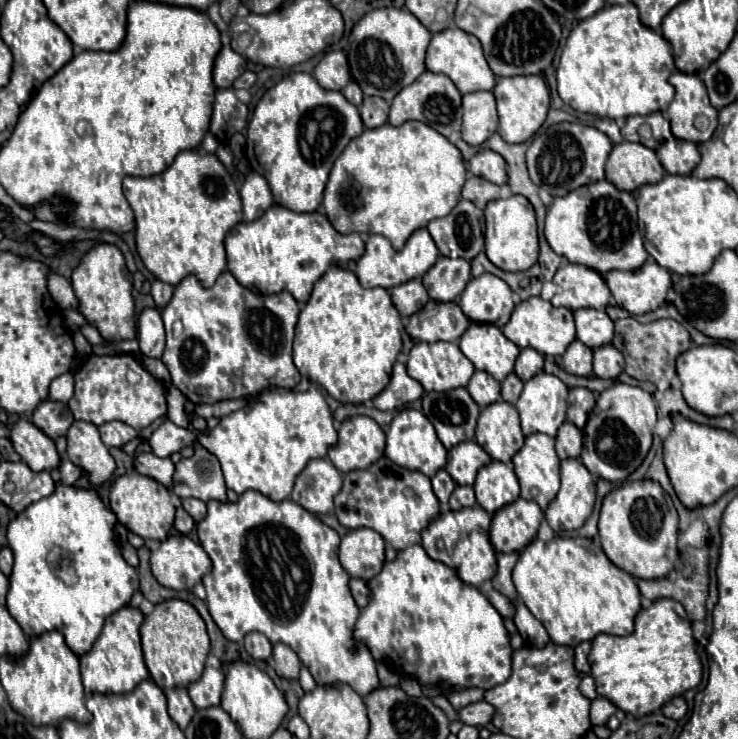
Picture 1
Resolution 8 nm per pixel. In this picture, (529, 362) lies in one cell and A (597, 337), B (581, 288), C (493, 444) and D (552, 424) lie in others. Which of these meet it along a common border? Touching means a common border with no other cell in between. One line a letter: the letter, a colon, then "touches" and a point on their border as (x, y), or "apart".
A: apart
B: apart
C: apart
D: touches (533, 376)

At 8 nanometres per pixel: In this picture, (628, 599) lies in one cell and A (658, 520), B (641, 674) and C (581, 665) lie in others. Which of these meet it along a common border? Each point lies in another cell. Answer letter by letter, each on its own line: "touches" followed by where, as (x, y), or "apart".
A: touches (613, 562)
B: touches (621, 635)
C: touches (581, 641)

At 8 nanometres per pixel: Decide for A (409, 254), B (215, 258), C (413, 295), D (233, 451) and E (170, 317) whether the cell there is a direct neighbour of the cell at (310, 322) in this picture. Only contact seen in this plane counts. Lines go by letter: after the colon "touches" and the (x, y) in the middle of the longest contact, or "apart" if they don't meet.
A: touches (366, 287)
B: apart
C: touches (393, 304)
D: touches (318, 388)
E: touches (292, 344)

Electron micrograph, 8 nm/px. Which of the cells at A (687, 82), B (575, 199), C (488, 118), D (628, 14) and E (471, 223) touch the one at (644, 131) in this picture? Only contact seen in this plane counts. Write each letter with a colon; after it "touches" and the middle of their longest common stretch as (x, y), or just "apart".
A: touches (668, 122)
B: apart
C: apart
D: touches (642, 115)
E: apart

